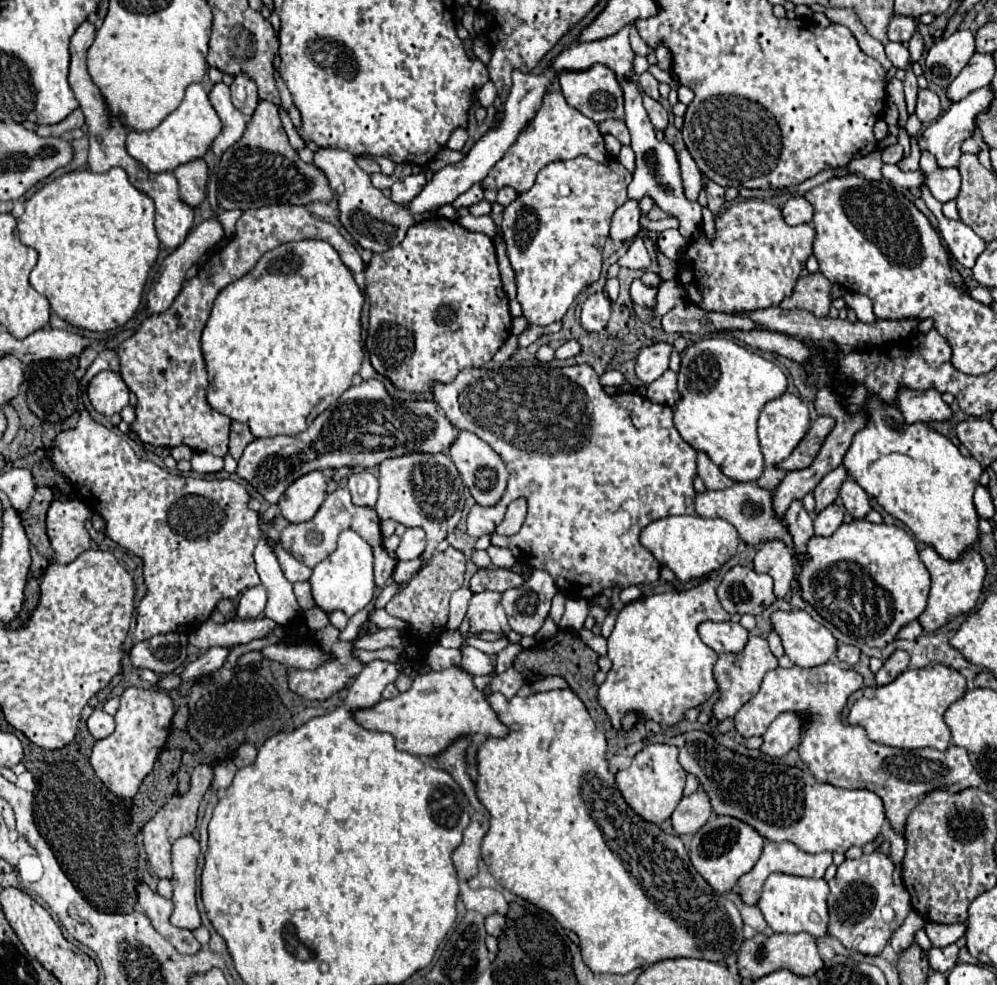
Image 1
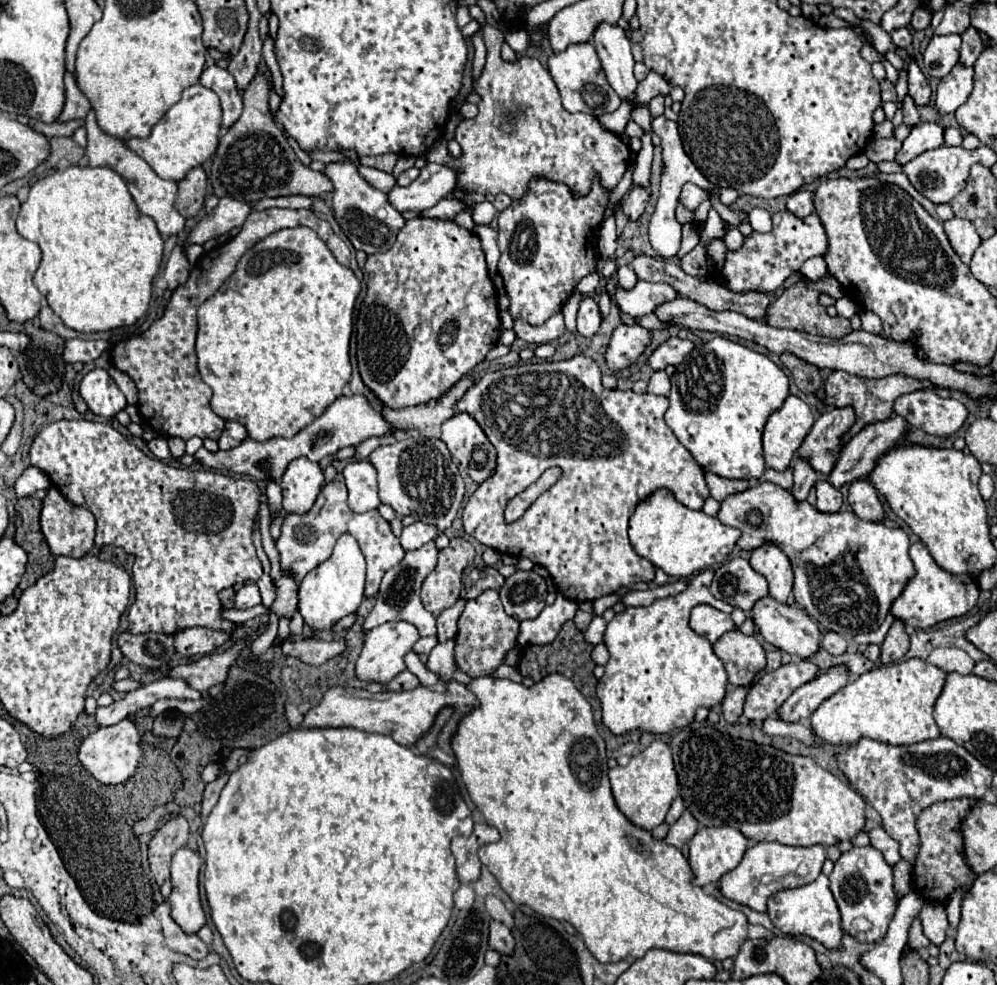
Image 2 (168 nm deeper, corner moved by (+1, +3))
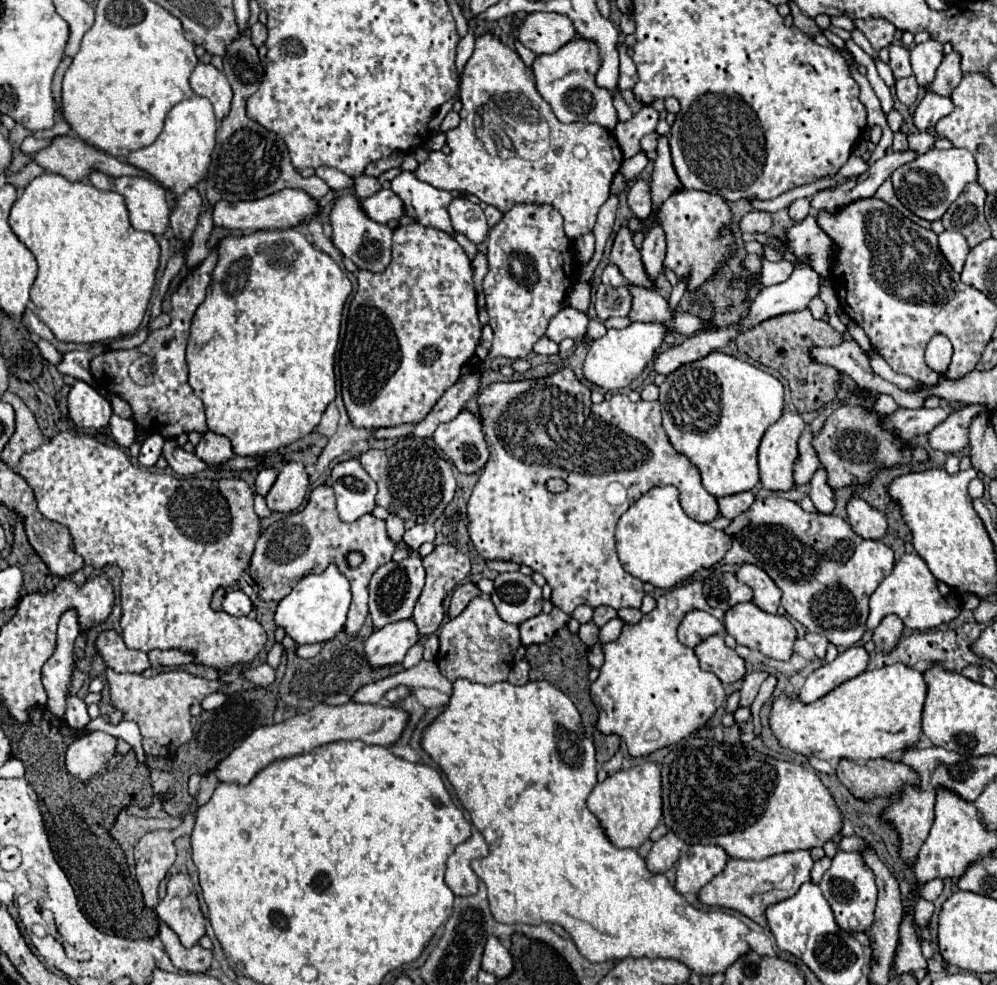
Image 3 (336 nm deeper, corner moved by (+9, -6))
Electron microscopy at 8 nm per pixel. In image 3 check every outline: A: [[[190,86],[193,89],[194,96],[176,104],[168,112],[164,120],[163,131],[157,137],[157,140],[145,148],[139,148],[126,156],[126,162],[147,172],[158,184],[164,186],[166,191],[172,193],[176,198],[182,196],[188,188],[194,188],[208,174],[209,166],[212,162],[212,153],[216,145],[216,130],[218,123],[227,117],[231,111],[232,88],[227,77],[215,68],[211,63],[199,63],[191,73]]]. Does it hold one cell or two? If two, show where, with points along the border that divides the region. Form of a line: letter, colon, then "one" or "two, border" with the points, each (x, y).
A: two, border (194, 95), (202, 95), (210, 102), (215, 119), (218, 122)

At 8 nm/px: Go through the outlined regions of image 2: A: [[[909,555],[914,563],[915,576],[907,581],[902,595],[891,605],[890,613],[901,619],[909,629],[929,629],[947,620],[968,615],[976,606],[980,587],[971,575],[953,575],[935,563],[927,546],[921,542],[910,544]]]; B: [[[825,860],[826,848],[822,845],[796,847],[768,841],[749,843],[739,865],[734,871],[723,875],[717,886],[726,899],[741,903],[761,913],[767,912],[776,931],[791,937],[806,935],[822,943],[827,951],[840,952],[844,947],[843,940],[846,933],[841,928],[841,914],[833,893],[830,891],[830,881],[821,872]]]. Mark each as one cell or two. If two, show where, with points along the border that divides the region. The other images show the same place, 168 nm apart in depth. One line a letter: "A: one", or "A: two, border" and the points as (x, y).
A: one
B: two, border (821, 873), (806, 884), (775, 892), (767, 900), (767, 911)

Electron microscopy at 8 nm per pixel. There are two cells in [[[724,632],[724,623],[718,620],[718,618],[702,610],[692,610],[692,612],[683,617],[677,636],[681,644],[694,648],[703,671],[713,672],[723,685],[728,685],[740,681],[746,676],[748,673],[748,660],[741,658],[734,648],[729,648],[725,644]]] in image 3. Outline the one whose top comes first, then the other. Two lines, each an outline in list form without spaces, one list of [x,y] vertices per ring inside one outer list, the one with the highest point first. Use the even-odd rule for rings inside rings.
[[[692,610],[683,617],[677,636],[681,644],[695,649],[709,636],[724,632],[724,623],[718,618],[702,610]]]
[[[723,634],[709,636],[694,649],[703,671],[713,672],[723,685],[733,684],[748,673],[748,660],[724,642]]]

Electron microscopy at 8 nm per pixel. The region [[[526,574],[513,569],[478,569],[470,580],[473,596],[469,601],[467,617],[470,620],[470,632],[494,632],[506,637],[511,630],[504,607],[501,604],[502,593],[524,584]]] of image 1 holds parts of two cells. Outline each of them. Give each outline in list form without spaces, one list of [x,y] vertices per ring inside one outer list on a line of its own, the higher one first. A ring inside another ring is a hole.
[[[491,565],[489,568],[478,569],[478,572],[472,576],[469,587],[473,593],[485,592],[485,590],[503,593],[511,588],[522,586],[525,580],[524,573]]]
[[[485,590],[485,592],[473,593],[467,611],[471,633],[497,632],[502,637],[506,637],[511,629],[501,598],[502,593],[498,591]]]

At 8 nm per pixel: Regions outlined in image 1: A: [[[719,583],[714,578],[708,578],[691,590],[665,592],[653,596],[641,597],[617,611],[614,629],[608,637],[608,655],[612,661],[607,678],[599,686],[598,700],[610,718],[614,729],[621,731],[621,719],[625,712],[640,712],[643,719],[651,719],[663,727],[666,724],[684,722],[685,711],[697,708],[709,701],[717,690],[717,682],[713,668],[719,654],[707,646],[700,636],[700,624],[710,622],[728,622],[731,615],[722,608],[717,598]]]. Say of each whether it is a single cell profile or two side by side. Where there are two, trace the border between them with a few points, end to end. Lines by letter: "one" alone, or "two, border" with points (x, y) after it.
A: one

